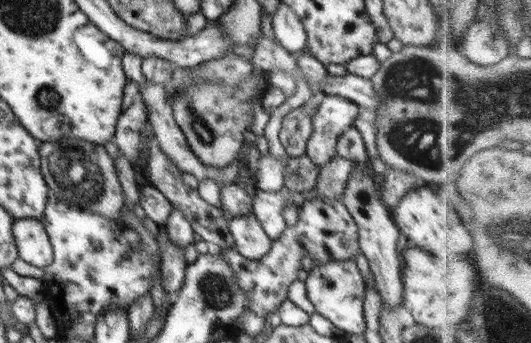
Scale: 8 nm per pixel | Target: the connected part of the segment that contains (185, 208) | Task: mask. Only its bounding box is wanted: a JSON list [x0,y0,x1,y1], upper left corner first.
[146,136,235,249]

